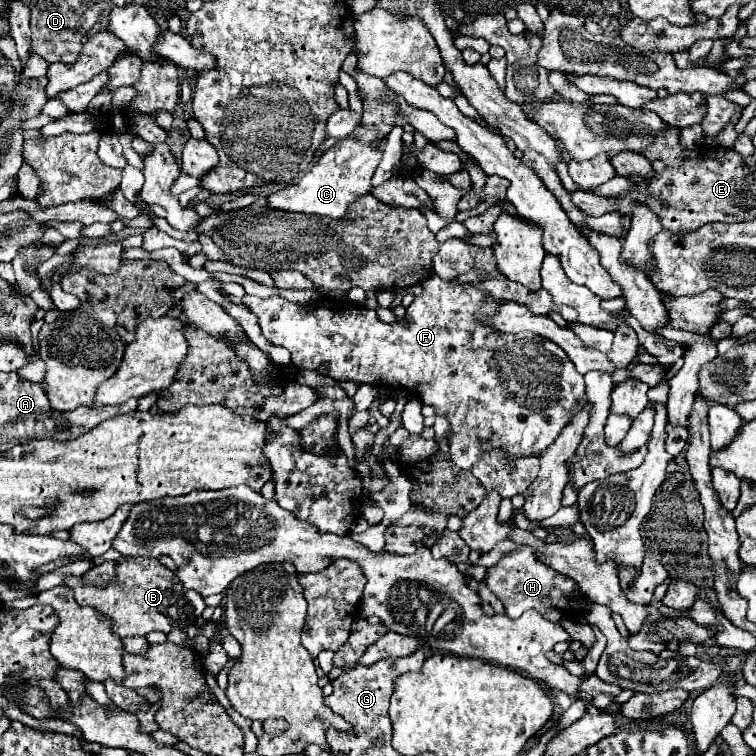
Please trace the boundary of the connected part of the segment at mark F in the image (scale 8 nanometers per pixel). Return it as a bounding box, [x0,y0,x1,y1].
[242,275,586,471]

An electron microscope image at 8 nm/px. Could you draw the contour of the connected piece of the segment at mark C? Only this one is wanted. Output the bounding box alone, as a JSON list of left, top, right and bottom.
[266,137,386,219]

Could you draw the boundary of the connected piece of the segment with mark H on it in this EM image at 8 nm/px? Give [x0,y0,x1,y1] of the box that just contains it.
[486,547,576,623]

